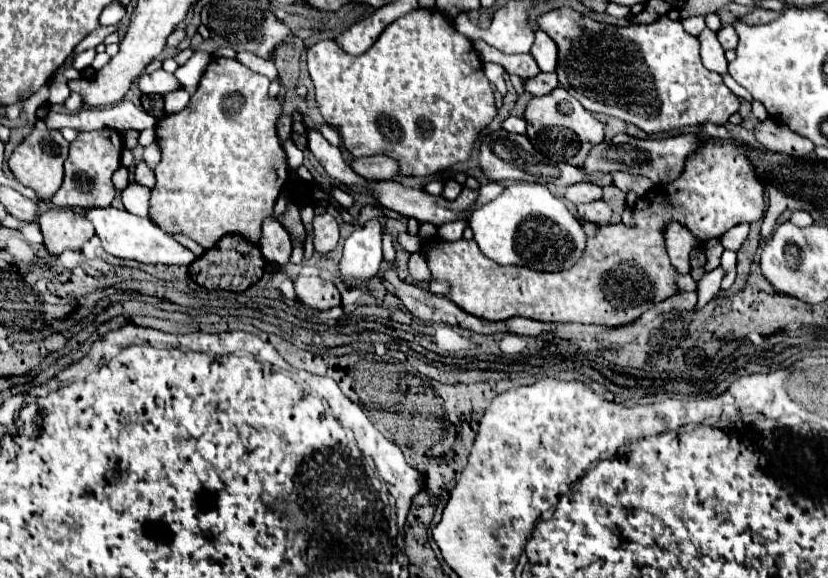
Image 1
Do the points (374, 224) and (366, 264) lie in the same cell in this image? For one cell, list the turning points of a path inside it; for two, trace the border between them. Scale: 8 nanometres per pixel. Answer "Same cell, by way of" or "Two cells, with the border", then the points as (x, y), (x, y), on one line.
Same cell, by way of (371, 257)

